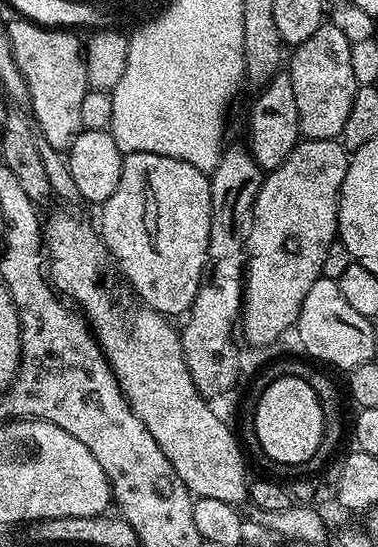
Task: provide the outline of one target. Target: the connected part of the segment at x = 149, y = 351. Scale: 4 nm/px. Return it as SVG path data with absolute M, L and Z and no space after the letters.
M63 210L63 211L67 211L67 212L55 212L52 214L51 217L48 218L48 220L46 217L45 223L43 224L43 242L45 245L45 260L46 260L45 271L50 279L51 287L54 288L56 292L59 293L60 297L66 298L68 301L70 301L70 303L72 305L74 305L74 307L76 309L78 309L78 311L81 313L83 319L87 321L91 331L95 333L96 340L99 341L99 349L102 350L103 356L109 362L109 366L113 370L113 374L115 375L115 377L117 378L117 382L119 383L119 389L121 391L123 391L123 396L129 402L129 406L133 410L133 414L137 414L137 418L141 418L141 422L145 422L145 430L149 430L149 434L153 434L153 438L157 442L157 446L161 446L161 450L165 454L165 458L169 458L169 462L173 462L173 470L177 470L177 474L181 478L181 482L185 482L185 486L187 487L187 489L189 491L191 491L191 493L194 494L196 497L204 496L205 498L217 498L221 502L229 502L230 504L234 504L236 506L242 505L244 503L244 501L246 501L248 499L247 486L248 486L249 480L248 480L248 476L247 476L247 468L245 465L243 465L243 458L245 459L245 452L244 452L244 449L241 447L240 437L238 435L236 435L236 433L234 431L233 431L233 433L231 433L230 426L227 425L226 422L223 421L222 418L219 417L218 414L215 413L214 410L211 409L210 406L207 405L205 401L203 401L203 400L206 400L204 393L201 393L197 390L197 386L195 385L195 383L193 382L193 378L189 374L189 366L185 362L185 354L183 353L183 341L181 339L180 333L177 331L177 328L174 328L174 326L171 325L174 323L172 323L172 321L170 319L168 319L168 317L163 316L160 312L154 312L152 310L152 308L145 308L145 307L143 307L142 304L140 304L138 302L132 302L132 304L126 304L126 302L123 300L115 300L114 294L111 293L110 290L107 289L105 285L103 285L103 271L106 270L107 264L108 264L108 268L109 268L109 253L107 251L106 246L103 244L102 236L99 235L98 231L96 231L96 229L94 227L92 227L92 225L90 228L89 225L82 224L82 222L79 221L78 218L75 217L73 213L71 213L74 211L71 211L71 210Z

